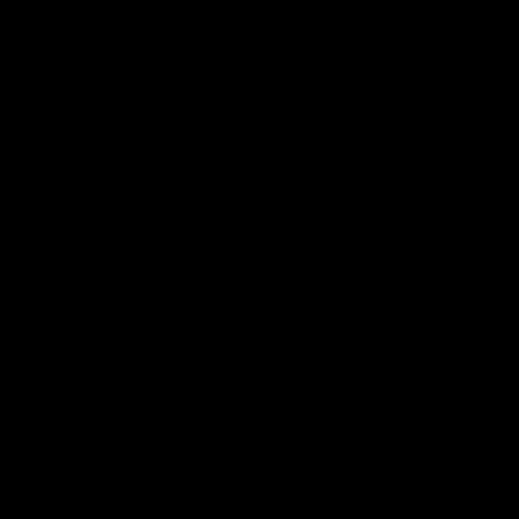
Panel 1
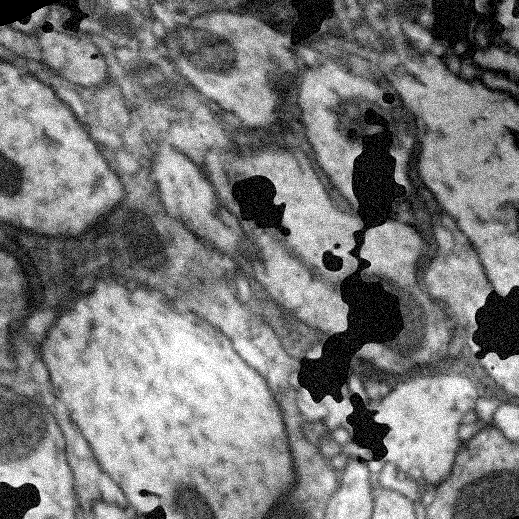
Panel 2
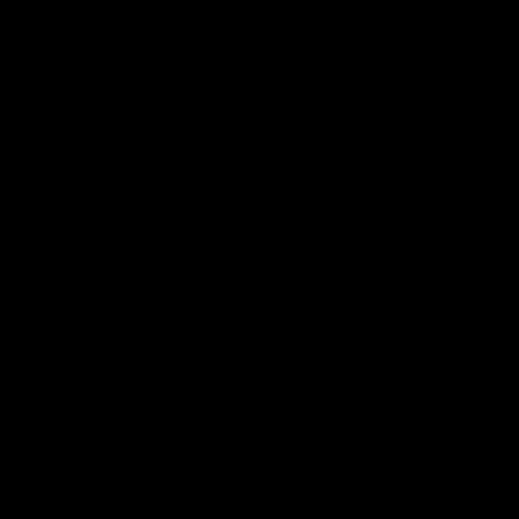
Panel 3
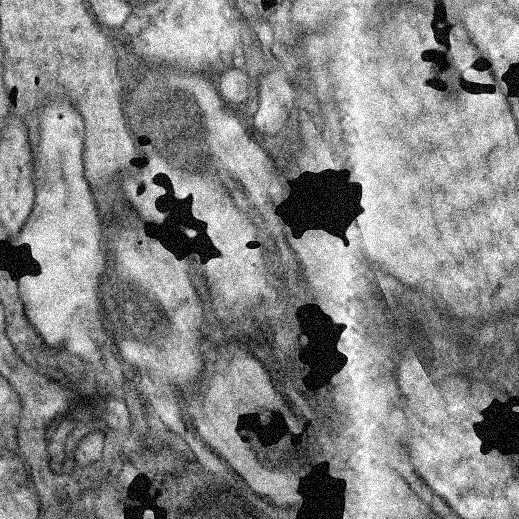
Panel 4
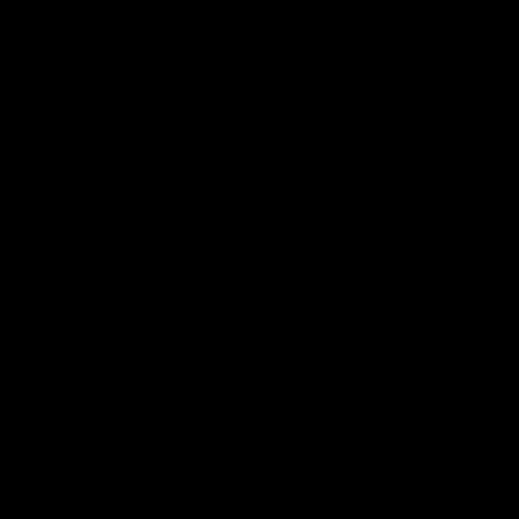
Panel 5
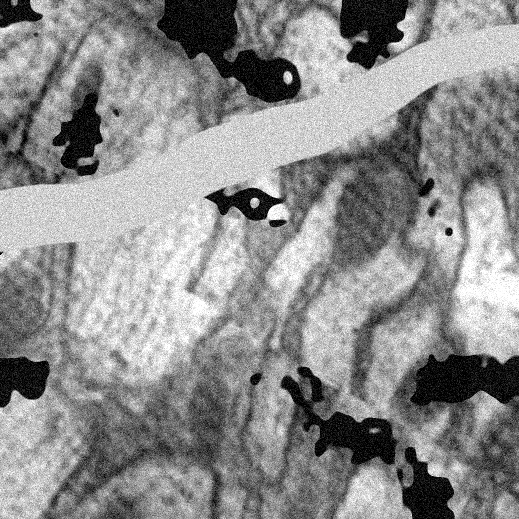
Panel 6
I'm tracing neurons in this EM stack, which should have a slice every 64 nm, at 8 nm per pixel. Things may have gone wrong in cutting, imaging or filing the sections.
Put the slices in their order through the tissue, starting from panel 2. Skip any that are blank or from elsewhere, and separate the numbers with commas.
2, 6, 4

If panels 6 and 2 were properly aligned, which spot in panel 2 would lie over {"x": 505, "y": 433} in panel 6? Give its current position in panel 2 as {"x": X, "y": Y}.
{"x": 470, "y": 76}

